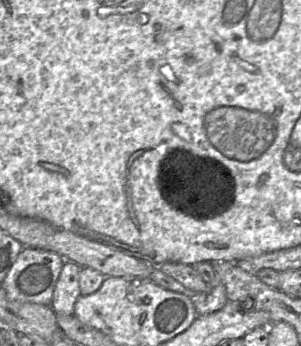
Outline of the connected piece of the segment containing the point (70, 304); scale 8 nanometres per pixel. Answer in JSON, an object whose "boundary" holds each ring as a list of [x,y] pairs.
{"boundary":[[[65,261],[56,282],[51,308],[55,315],[73,315],[74,305],[80,296],[79,275],[82,267]]]}

